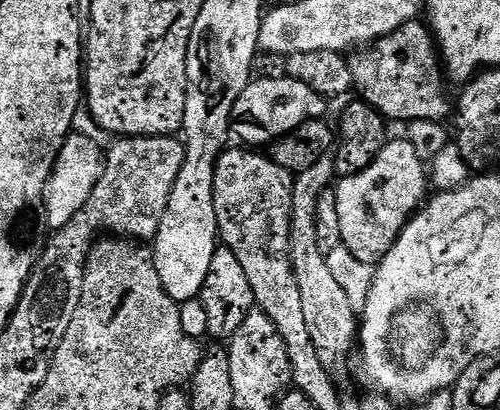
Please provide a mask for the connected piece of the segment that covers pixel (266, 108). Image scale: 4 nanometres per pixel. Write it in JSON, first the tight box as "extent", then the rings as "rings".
{"extent":[231,76,329,148],"rings":[[[283,76],[281,78],[253,80],[238,96],[238,104],[234,104],[232,113],[231,133],[241,138],[243,145],[248,148],[264,148],[276,141],[283,134],[289,134],[298,124],[308,122],[311,118],[323,119],[328,110],[329,103],[314,88],[306,88],[306,84],[298,84],[298,80]]]}

